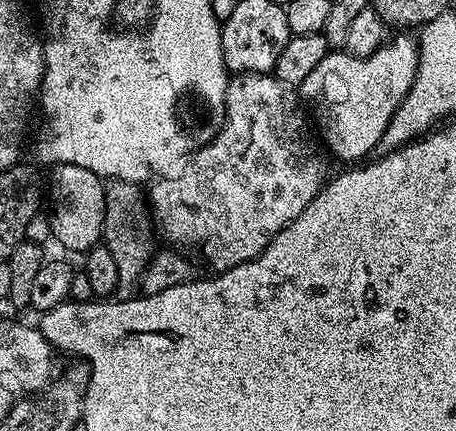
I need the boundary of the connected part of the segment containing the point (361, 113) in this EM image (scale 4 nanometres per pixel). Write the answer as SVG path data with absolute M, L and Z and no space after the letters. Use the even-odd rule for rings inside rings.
M408 33L398 34L401 35L394 42L386 41L379 49L365 58L356 58L348 52L330 52L323 60L319 60L319 64L315 64L315 72L311 72L309 82L315 89L321 90L326 104L329 105L329 118L333 121L329 126L329 150L335 157L342 158L345 164L356 163L372 155L373 149L378 149L391 116L401 107L401 101L408 96L411 84L415 80L418 43L414 39L412 42L405 35Z

